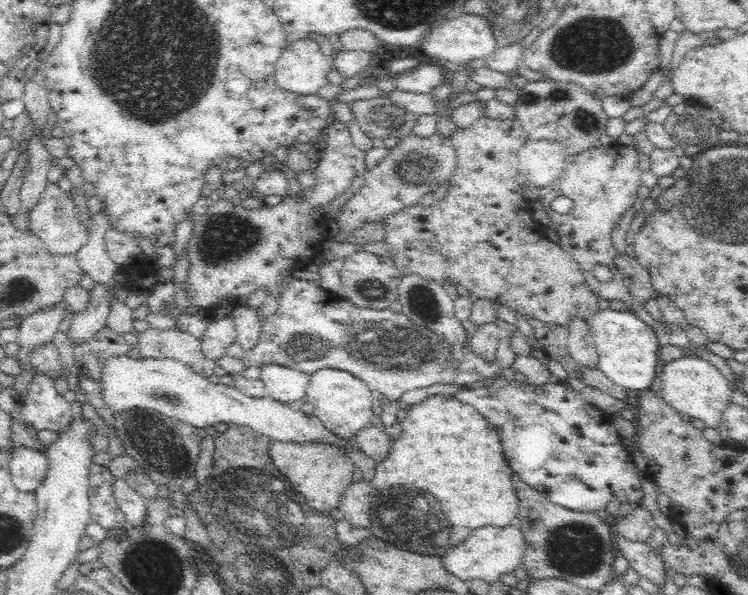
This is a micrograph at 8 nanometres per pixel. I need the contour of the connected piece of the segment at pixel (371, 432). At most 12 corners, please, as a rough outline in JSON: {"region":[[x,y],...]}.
{"region":[[368,424],[352,438],[377,464],[392,441],[382,425]]}

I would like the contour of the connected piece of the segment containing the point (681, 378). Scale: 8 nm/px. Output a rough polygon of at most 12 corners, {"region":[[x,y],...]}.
{"region":[[700,357],[664,364],[659,395],[674,411],[718,428],[727,378]]}

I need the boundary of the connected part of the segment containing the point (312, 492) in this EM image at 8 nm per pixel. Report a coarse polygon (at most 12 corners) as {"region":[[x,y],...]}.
{"region":[[271,441],[269,456],[314,511],[332,511],[355,464],[328,443]]}

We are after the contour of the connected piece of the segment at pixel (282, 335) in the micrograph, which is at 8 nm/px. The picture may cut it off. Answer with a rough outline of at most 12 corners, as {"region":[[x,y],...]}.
{"region":[[293,278],[246,368],[351,372],[388,403],[501,369]]}

